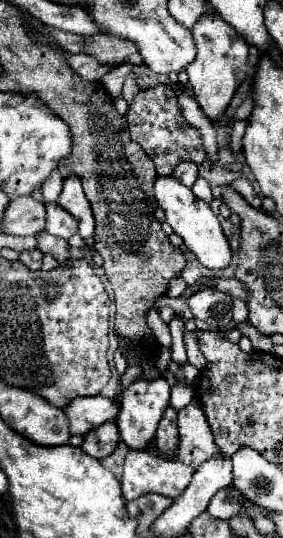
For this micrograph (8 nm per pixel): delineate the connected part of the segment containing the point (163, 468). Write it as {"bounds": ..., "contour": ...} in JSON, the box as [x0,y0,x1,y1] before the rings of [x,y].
{"bounds":[122,449,194,501],"contour":[[[130,449],[124,461],[122,493],[132,501],[146,493],[160,493],[164,497],[178,497],[190,483],[194,469],[178,461],[156,459],[146,451]]]}

